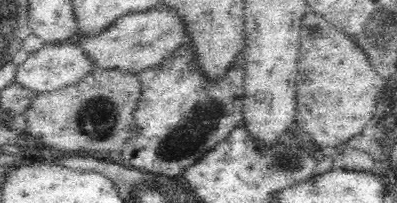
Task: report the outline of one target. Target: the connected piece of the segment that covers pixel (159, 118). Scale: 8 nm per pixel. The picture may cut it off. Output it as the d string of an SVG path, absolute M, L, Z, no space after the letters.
M190 41L182 46L181 50L169 55L165 61L140 71L138 77L143 85L144 95L135 111L135 118L141 126L141 135L133 137L133 141L127 145L126 149L117 154L119 161L123 165L156 174L168 176L185 174L189 167L209 156L219 143L229 139L235 129L240 129L245 125L243 105L247 102L245 99L246 75L243 51L235 57L221 77L210 77L201 64L196 45L192 45Z

